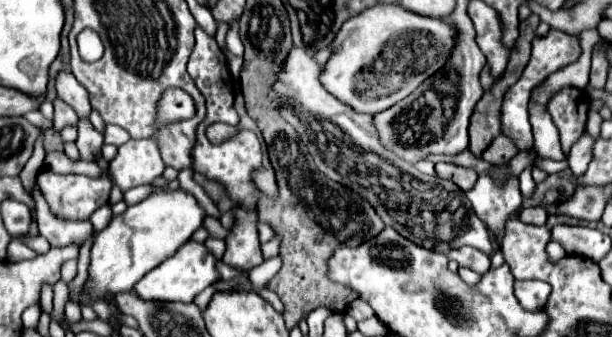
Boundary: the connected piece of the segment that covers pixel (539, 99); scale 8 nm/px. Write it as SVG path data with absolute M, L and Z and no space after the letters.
M586 33L584 37L580 37L582 41L582 55L576 63L568 65L566 69L560 69L556 73L552 73L538 89L533 89L530 100L547 106L548 99L562 87L578 87L584 89L588 83L588 73L590 73L590 35Z

